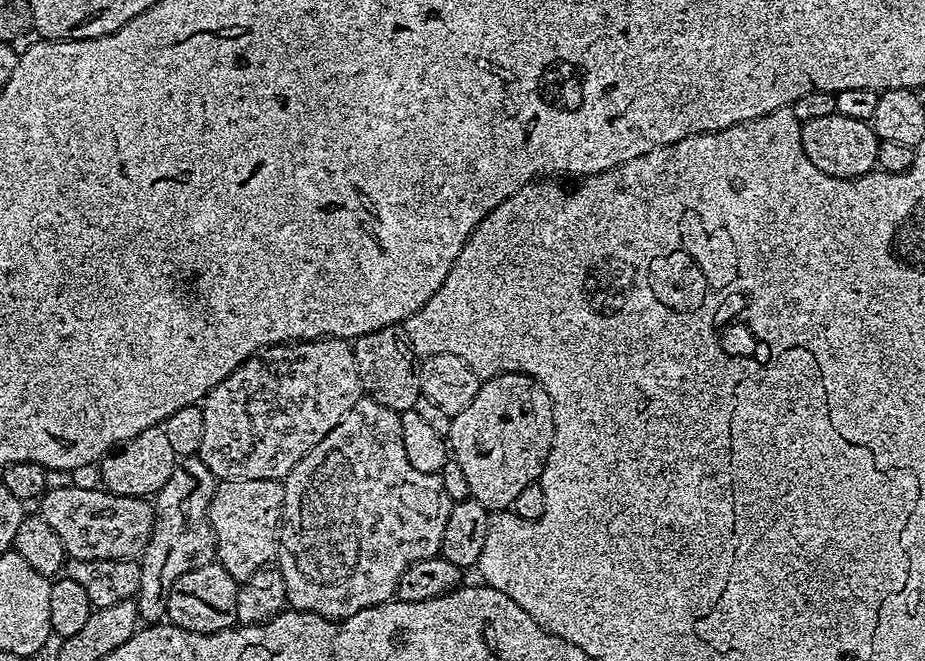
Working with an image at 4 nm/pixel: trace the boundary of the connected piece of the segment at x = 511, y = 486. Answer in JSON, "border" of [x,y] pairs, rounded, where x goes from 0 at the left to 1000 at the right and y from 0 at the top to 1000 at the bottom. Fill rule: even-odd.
{"border":[[[543,563],[538,569],[526,570],[520,579],[517,596],[512,596],[508,614],[489,631],[489,649],[483,664],[486,667],[488,694],[499,705],[504,717],[504,735],[509,755],[521,759],[529,772],[552,770],[556,753],[563,741],[583,728],[590,705],[590,693],[599,669],[599,626],[597,604],[577,572],[563,563]]]}

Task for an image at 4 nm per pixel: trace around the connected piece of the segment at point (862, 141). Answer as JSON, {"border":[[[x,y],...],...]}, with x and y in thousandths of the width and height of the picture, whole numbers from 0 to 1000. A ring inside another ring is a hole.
{"border":[[[893,172],[893,179],[876,179],[864,189],[865,207],[867,209],[867,227],[871,227],[871,239],[884,251],[893,263],[902,269],[915,269],[921,272],[925,266],[935,266],[948,253],[949,227],[952,213],[947,206],[942,186],[928,179],[915,179],[910,172]]]}

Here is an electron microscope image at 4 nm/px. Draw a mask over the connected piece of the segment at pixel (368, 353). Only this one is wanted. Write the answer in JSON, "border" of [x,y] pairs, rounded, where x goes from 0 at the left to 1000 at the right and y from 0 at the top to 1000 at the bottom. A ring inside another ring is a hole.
{"border":[[[423,490],[385,510],[381,520],[381,534],[387,548],[389,585],[396,595],[397,604],[431,625],[449,619],[452,602],[456,598],[452,540],[434,492]]]}

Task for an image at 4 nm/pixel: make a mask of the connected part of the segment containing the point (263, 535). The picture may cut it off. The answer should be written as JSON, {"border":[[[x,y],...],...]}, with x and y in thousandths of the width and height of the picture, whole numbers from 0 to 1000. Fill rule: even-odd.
{"border":[[[239,726],[227,759],[225,788],[234,815],[234,847],[255,879],[269,877],[279,862],[291,858],[301,841],[301,806],[307,778],[307,735],[302,726]]]}

